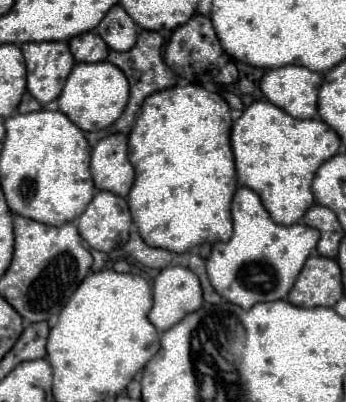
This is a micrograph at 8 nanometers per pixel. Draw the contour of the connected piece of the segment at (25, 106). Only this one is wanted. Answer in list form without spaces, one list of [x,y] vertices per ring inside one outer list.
[[[25,93],[21,103],[19,103],[19,111],[21,113],[31,113],[31,111],[39,111],[39,109],[41,109],[41,103],[31,93]]]

